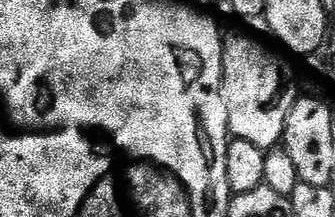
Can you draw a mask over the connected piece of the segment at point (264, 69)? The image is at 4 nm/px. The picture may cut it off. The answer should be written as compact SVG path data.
M232 35L224 39L222 90L228 110L228 129L235 138L265 149L283 140L288 114L298 98L297 88L293 86L285 89L284 99L276 99L283 83L284 67L266 44L259 43L252 35Z

